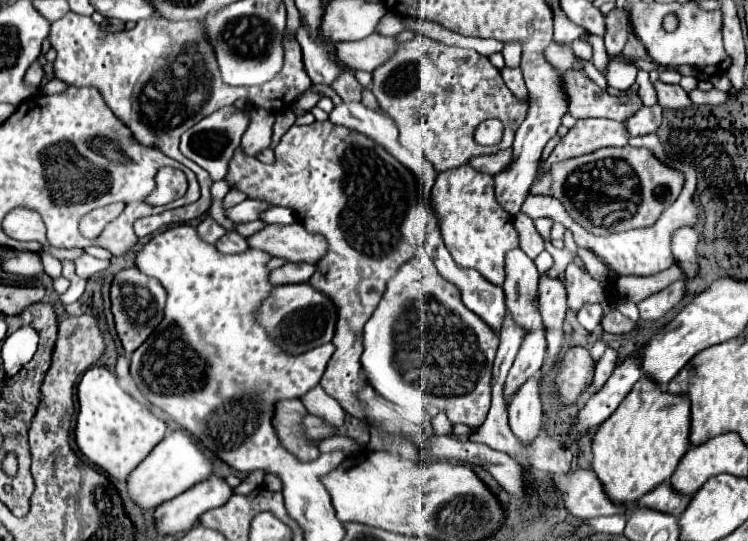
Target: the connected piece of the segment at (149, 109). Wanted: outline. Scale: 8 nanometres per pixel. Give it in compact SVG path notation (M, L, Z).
M67 13L63 19L55 21L51 25L51 33L49 33L49 43L51 47L57 51L57 61L53 65L55 69L55 77L69 83L69 85L93 85L101 91L105 103L111 107L111 111L133 131L133 137L145 145L145 147L155 147L159 151L163 151L167 157L183 163L185 167L189 167L196 174L197 181L200 186L201 196L197 203L193 205L183 205L177 207L173 211L163 211L159 215L151 215L151 217L143 217L135 223L135 233L139 237L147 237L157 233L159 229L165 229L169 225L177 225L177 223L187 223L191 221L195 215L201 217L203 213L209 211L211 207L211 185L213 179L209 177L209 173L205 169L201 169L199 165L195 165L193 161L189 161L187 157L181 155L179 151L179 135L185 133L189 127L193 127L197 121L201 121L203 117L211 115L213 111L217 111L219 107L225 105L233 105L237 99L247 99L251 105L261 105L265 109L269 109L271 113L277 113L285 107L291 109L295 97L303 91L309 89L311 79L307 77L305 69L303 69L303 61L301 61L301 49L297 41L287 39L283 41L285 47L285 65L283 69L267 83L257 85L257 87L229 87L221 81L219 71L217 71L217 61L213 55L213 49L209 47L209 43L203 39L203 31L199 29L199 25L195 21L153 21L153 19L145 19L139 21L131 31L103 31L101 25L97 25L91 17L83 17L77 13Z

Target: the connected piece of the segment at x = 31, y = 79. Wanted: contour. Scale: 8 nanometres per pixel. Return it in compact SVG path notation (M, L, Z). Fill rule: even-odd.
M35 61L35 65L31 65L31 67L27 69L27 73L25 73L25 83L27 83L29 87L39 87L41 79L43 79L43 69L41 69L41 65Z

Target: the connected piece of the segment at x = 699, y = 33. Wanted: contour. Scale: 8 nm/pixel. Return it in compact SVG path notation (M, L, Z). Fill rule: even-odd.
M695 1L687 3L635 3L631 11L631 27L635 37L645 45L647 55L653 63L663 67L679 67L679 65L691 65L699 67L703 73L723 73L727 71L731 59L723 49L721 39L721 11L705 11ZM667 13L675 13L679 17L679 27L673 33L665 33L661 27L661 21Z

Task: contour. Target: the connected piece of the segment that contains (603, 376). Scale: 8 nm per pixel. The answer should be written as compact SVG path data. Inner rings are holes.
M607 347L607 351L603 353L603 357L599 359L599 363L595 367L595 375L593 375L593 383L591 383L593 393L597 393L605 385L605 381L611 375L611 371L615 369L615 363L617 363L617 353Z

